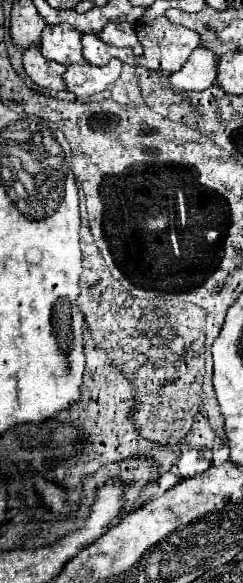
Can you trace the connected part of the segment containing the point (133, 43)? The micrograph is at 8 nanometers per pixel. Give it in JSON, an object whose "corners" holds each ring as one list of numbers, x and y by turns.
{"corners":[[107,24,99,38,109,44,109,46,131,46,135,56,141,56,143,54,143,48,141,48,141,42,137,40,137,34,133,30,131,24]]}

